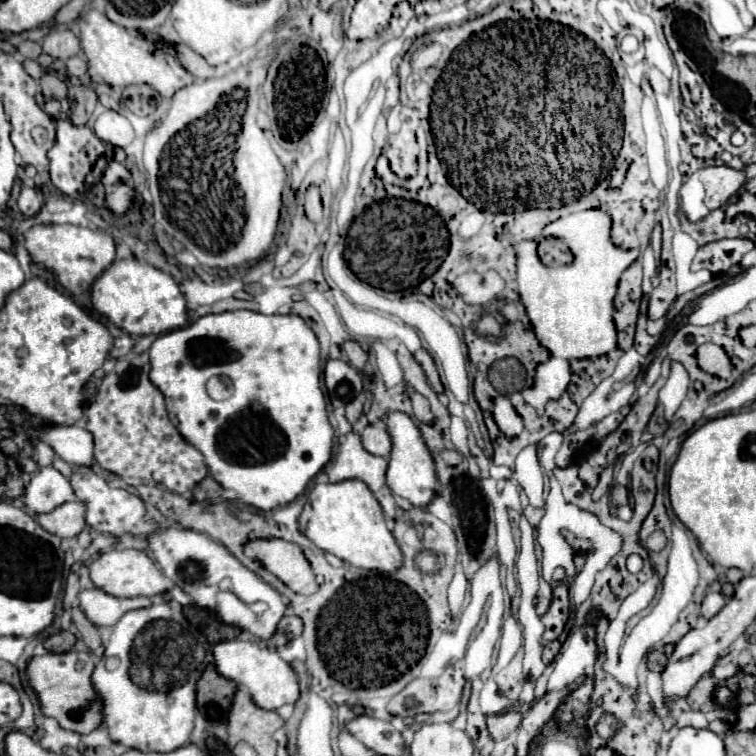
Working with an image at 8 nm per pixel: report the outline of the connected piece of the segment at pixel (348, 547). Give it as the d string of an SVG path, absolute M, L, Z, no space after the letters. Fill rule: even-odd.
M349 479L345 483L317 483L305 501L299 527L321 551L333 553L357 569L395 573L403 565L403 553L385 525L385 515L381 507L377 507L377 499L373 499L369 487L359 479Z

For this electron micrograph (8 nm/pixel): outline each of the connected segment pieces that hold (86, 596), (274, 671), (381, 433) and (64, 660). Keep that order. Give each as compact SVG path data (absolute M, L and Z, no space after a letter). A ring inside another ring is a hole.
M91 587L91 589L81 591L79 601L81 601L81 609L85 611L87 619L91 623L97 623L97 627L115 625L127 611L151 605L149 597L123 599L123 597L109 595L105 591L101 591L99 587Z
M219 641L213 649L215 665L227 679L233 679L239 687L249 689L253 701L269 711L275 711L283 705L293 705L299 699L299 681L291 663L279 657L277 651L259 647L253 641Z
M367 425L363 431L363 447L379 457L391 455L391 437L383 425Z
M69 651L69 653L45 653L43 657L33 657L27 667L29 685L37 691L41 711L45 717L57 719L57 723L73 733L87 735L101 727L103 723L103 701L99 699L91 675L95 663L91 661L89 653Z

